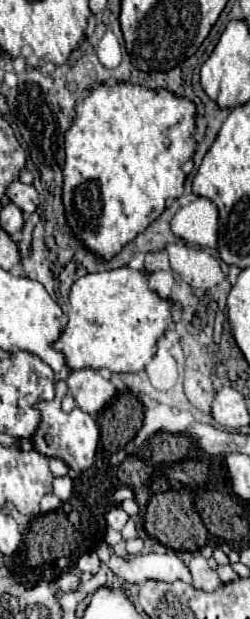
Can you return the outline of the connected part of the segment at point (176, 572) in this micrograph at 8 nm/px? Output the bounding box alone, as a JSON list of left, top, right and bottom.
[107,552,191,584]

